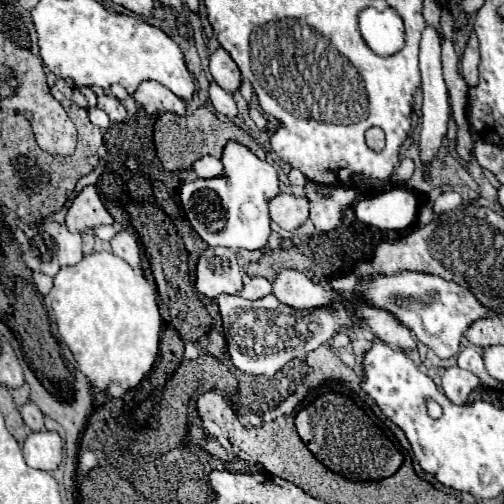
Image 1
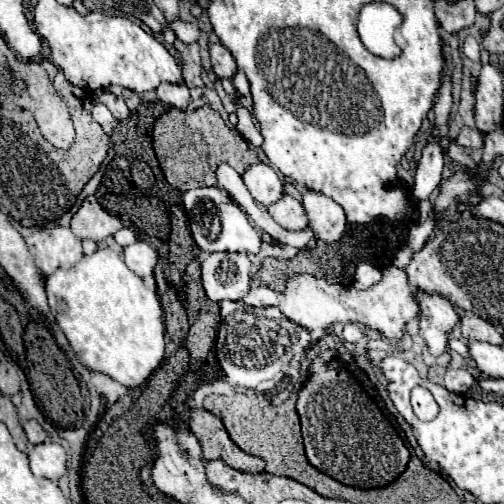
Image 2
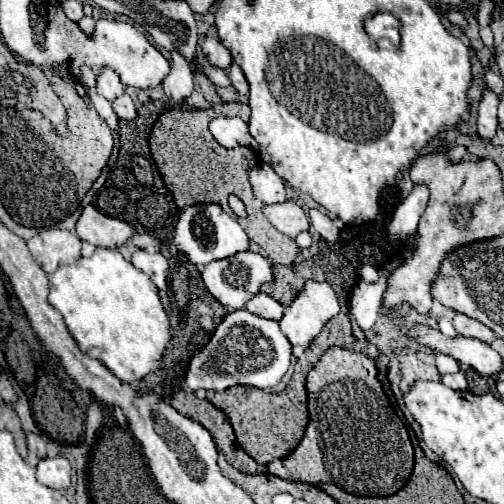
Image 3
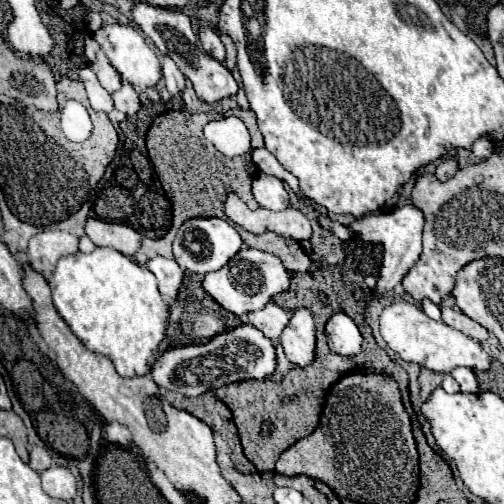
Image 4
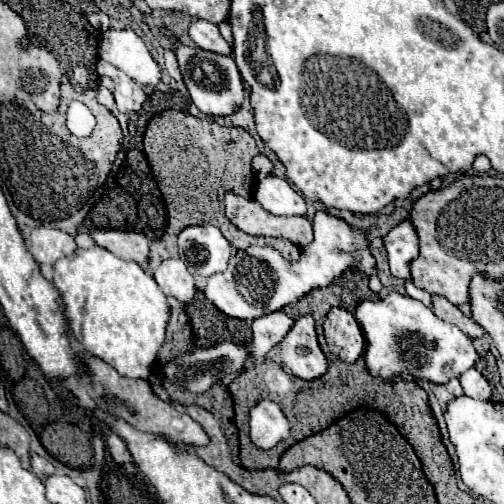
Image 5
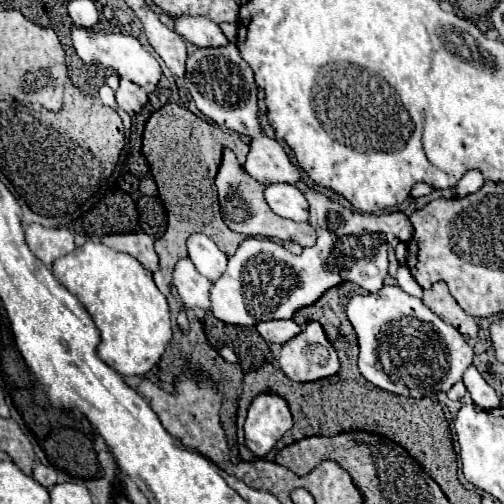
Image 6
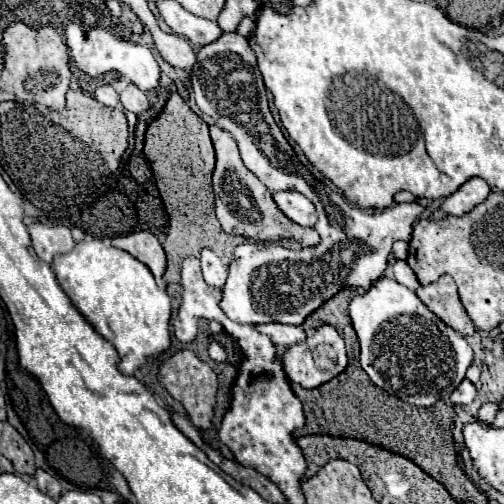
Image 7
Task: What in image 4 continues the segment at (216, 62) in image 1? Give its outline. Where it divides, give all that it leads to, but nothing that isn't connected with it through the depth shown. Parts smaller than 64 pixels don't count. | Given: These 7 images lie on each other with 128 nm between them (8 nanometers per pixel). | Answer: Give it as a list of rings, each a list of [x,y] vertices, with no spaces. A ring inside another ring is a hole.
[[[202,26],[202,28],[198,30],[198,38],[200,38],[202,48],[204,48],[212,58],[216,58],[218,62],[224,62],[224,60],[226,60],[224,44],[222,44],[222,40],[218,38],[218,34],[216,34],[214,28],[210,28],[210,26]]]

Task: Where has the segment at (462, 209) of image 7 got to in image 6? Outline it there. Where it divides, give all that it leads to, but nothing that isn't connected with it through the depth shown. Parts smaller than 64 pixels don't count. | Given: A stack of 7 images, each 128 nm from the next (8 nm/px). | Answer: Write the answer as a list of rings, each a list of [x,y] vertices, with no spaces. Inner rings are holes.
[[[468,170],[456,186],[456,198],[464,198],[472,192],[478,192],[484,186],[484,176],[478,170]]]

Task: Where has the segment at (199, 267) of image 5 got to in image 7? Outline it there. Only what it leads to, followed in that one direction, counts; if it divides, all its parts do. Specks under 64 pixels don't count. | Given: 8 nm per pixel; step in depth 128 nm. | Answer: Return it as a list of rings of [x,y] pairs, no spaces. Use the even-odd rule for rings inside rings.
[[[208,248],[202,250],[200,262],[202,262],[202,272],[204,272],[206,284],[222,288],[226,284],[226,278],[228,278],[228,266]]]

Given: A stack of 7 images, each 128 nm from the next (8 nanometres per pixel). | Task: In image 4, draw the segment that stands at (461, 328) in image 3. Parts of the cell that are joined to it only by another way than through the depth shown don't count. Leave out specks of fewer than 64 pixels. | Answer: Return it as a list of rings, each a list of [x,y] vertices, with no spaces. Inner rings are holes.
[[[442,308],[442,320],[444,320],[448,326],[464,332],[466,336],[470,336],[470,338],[474,338],[474,340],[478,340],[478,342],[484,342],[484,340],[488,340],[488,336],[490,336],[490,332],[488,332],[486,328],[482,328],[478,322],[474,322],[472,318],[468,318],[468,316],[466,316],[464,312],[460,312],[458,308]]]

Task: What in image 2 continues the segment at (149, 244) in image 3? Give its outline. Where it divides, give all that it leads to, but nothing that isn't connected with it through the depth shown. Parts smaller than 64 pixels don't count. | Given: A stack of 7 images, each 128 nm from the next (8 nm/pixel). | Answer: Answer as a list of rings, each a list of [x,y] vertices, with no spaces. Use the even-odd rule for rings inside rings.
[[[122,228],[120,232],[114,234],[114,240],[116,240],[118,244],[122,244],[122,246],[128,246],[128,244],[138,242],[138,236],[136,236],[136,232],[130,230],[130,228]]]

